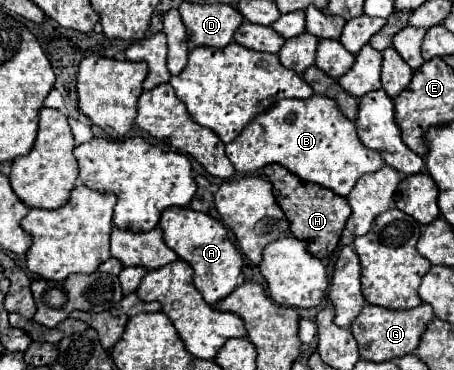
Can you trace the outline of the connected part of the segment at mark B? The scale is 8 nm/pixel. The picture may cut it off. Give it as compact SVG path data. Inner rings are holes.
M312 95L308 99L284 99L272 109L262 111L234 141L226 145L226 157L240 173L258 171L270 163L284 165L300 179L318 183L342 197L352 191L354 183L362 175L378 171L384 163L380 153L362 145L356 135L354 121L344 119L338 105L322 95Z

